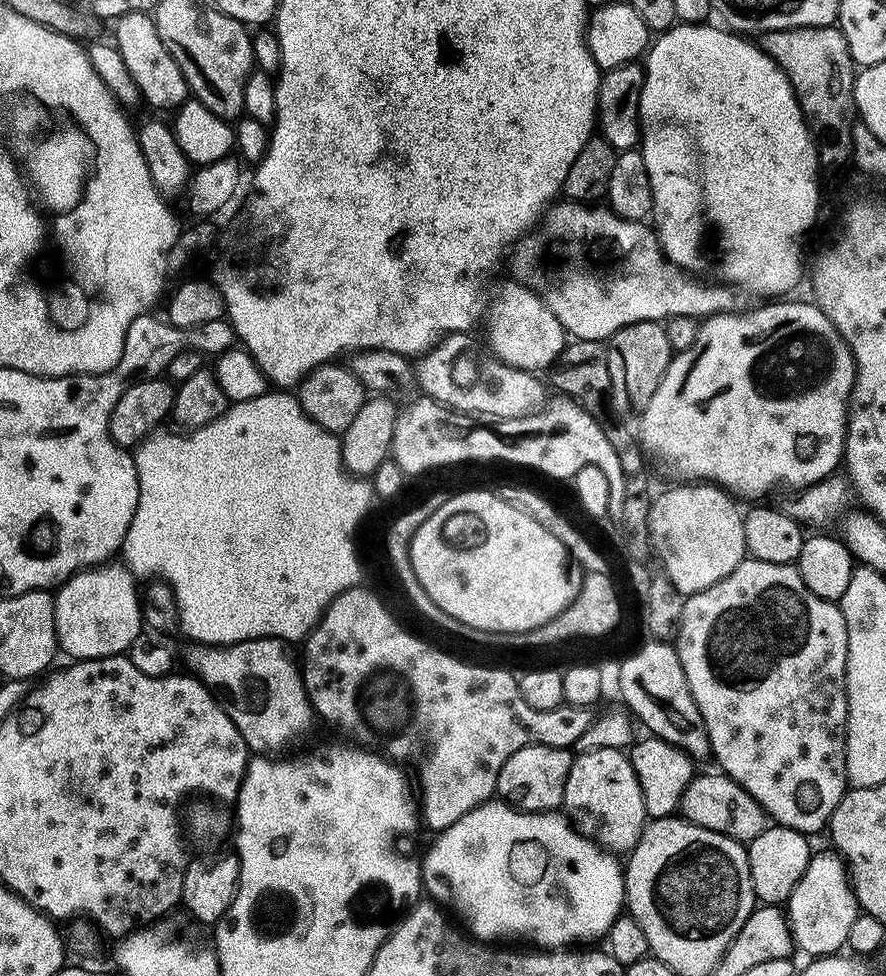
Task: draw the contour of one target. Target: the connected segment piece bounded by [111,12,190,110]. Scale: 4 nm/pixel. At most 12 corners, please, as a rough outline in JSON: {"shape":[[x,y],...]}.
{"shape":[[148,12],[111,28],[141,101],[175,110],[190,99],[186,78]]}

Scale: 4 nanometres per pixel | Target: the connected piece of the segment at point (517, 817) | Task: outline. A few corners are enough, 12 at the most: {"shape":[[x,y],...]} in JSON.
{"shape":[[500,798],[435,837],[422,888],[481,942],[603,941],[624,868]]}

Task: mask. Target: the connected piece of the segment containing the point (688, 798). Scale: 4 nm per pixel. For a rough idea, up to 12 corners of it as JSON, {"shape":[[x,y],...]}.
{"shape":[[723,774],[693,775],[679,815],[747,846],[764,807]]}

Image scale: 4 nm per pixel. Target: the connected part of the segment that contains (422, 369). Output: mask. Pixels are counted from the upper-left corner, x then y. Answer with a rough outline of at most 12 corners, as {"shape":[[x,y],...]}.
{"shape":[[449,332],[415,361],[419,391],[509,420],[544,407],[539,375]]}

